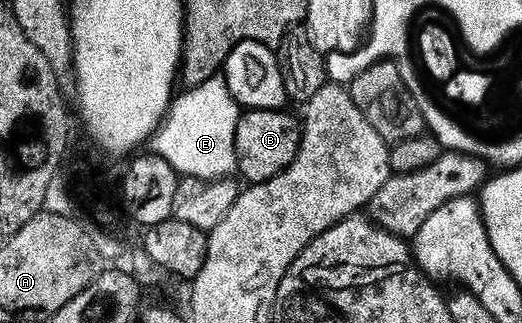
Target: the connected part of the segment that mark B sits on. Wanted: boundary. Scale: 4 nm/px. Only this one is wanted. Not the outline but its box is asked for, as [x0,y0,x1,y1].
[234,108,302,183]

